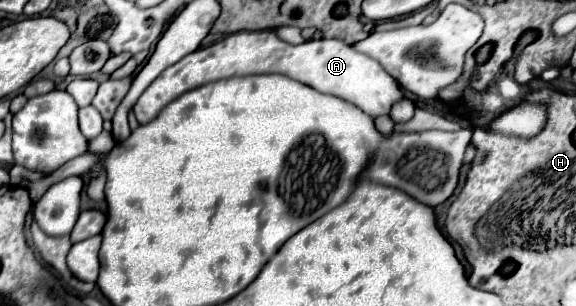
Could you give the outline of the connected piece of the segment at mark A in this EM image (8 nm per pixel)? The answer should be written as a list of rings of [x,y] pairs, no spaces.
[[[274,30],[258,32],[234,32],[226,38],[214,42],[208,48],[198,48],[190,56],[184,56],[178,64],[166,68],[138,98],[134,104],[134,114],[140,124],[148,124],[158,116],[158,112],[182,96],[188,90],[194,90],[202,84],[216,82],[232,76],[248,74],[286,74],[292,80],[298,80],[306,86],[314,86],[318,92],[332,94],[350,104],[356,104],[362,112],[372,118],[384,116],[390,112],[392,104],[404,98],[398,82],[370,56],[356,52],[352,46],[342,40],[308,40],[304,44],[288,44],[276,36]]]

